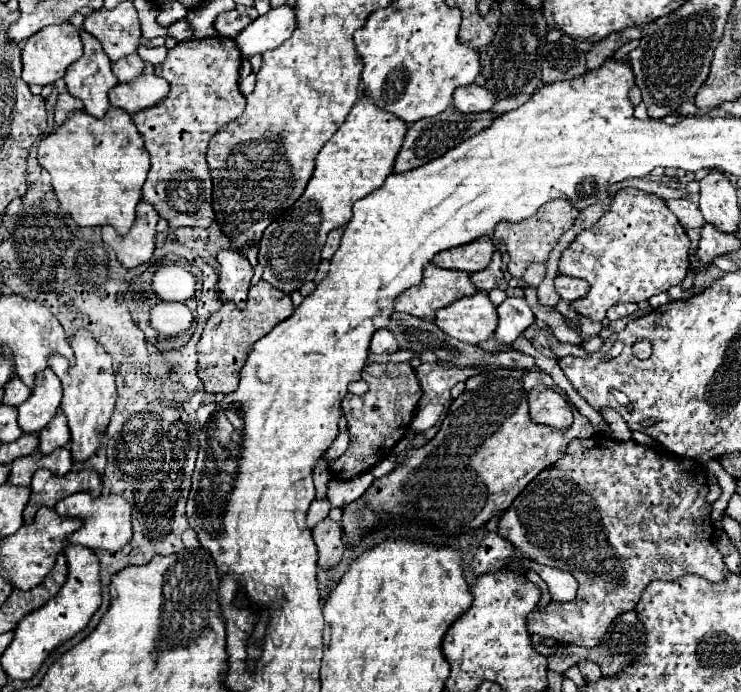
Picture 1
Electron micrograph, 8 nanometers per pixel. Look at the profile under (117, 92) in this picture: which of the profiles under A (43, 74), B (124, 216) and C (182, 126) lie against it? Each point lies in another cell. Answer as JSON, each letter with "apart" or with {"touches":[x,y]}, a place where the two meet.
{"A":"apart","B":{"touches":[121,109]},"C":{"touches":[163,100]}}

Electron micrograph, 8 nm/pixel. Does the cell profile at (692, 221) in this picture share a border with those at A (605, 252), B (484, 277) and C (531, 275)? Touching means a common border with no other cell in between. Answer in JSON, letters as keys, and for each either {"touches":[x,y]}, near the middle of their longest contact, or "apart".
{"A":{"touches":[675,216]},"B":"apart","C":"apart"}

